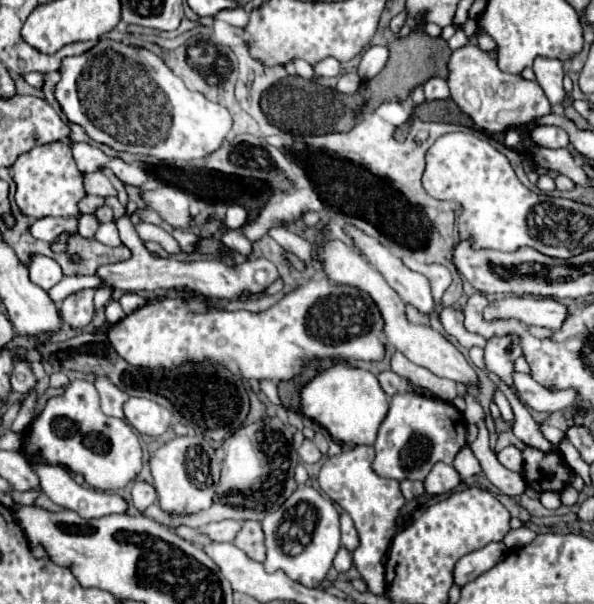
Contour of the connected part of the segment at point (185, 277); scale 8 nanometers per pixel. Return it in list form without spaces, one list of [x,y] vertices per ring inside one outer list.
[[[128,201],[124,205],[124,209],[126,209],[126,213],[120,219],[116,219],[116,225],[120,231],[120,239],[132,251],[132,257],[128,261],[122,261],[122,263],[104,265],[96,273],[112,289],[124,289],[124,291],[134,291],[134,293],[156,291],[156,289],[190,289],[192,293],[198,293],[204,297],[236,301],[240,293],[262,291],[278,279],[276,265],[264,257],[248,257],[244,263],[240,263],[234,269],[226,267],[220,261],[176,261],[176,259],[168,259],[168,257],[156,257],[142,245],[132,221],[130,221],[132,213],[136,211],[136,205],[132,201]]]

